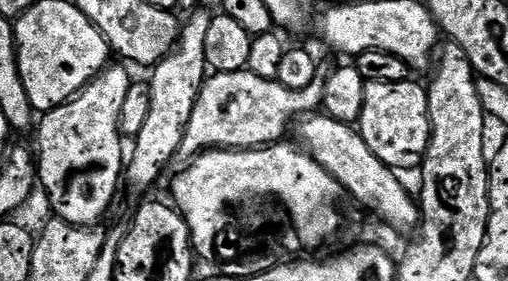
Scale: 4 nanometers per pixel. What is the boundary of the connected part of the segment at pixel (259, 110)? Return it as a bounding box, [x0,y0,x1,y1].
[179,69,327,161]

